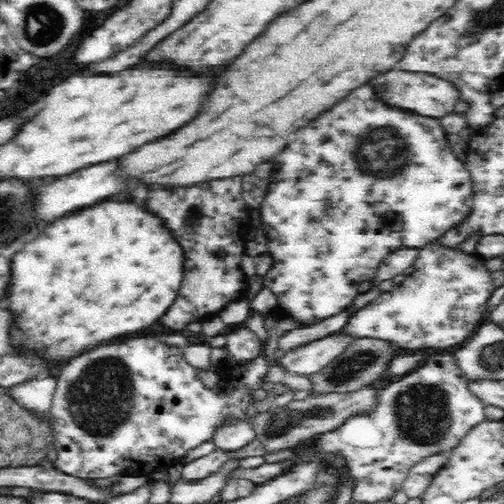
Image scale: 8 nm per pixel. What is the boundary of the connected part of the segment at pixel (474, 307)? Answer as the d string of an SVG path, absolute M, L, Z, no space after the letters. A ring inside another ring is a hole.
M440 244L424 246L418 262L414 262L416 270L408 276L406 282L396 286L392 292L380 294L374 302L365 304L358 312L355 312L341 328L341 334L347 338L384 338L392 340L394 344L402 348L448 348L454 344L460 344L464 338L474 332L478 322L484 316L484 304L488 300L488 294L494 290L492 274L487 270L484 261L473 254L454 252L450 248L444 248Z

